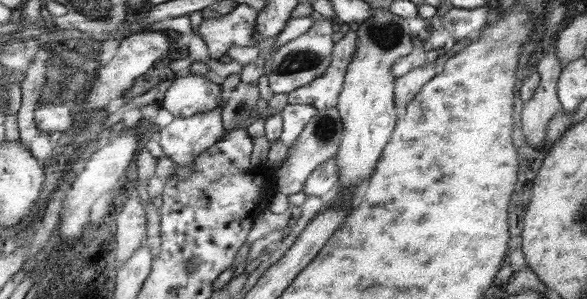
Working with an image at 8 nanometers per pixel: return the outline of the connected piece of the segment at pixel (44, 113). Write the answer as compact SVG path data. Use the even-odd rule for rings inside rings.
M52 102L38 106L35 110L34 117L36 128L39 131L49 132L66 132L75 126L72 117L72 107L66 104L54 104Z

